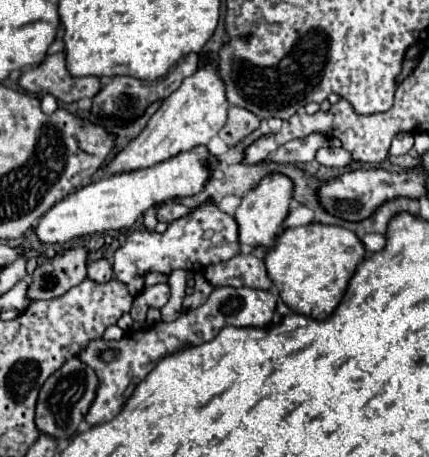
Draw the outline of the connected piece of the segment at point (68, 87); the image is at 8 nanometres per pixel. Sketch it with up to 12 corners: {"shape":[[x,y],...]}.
{"shape":[[65,53],[25,69],[19,87],[63,103],[95,97],[97,77],[71,77]]}

